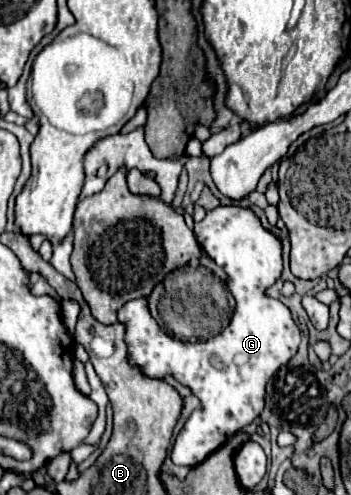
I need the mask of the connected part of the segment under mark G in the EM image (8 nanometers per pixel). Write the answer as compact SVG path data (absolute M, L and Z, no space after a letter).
M269 296L265 298L265 302L263 302L263 298L261 298L261 302L257 302L257 298L247 298L243 302L243 316L231 316L229 326L221 334L217 334L205 342L195 342L195 344L181 342L181 340L169 336L157 324L157 320L151 316L149 302L145 298L127 302L119 310L119 322L125 326L125 342L129 346L129 362L133 366L137 366L143 372L143 376L165 378L171 374L177 382L187 386L201 400L201 406L203 406L201 428L193 428L195 436L191 436L191 440L189 440L189 436L177 436L175 444L171 448L171 460L175 464L183 464L183 466L195 466L195 464L203 462L205 456L209 456L213 450L223 446L237 430L251 424L261 414L261 410L265 406L265 384L267 384L267 380L283 364L287 364L291 360L291 356L295 356L299 342L301 342L301 332L299 332L295 320L291 316L291 310L279 300L273 302Z

